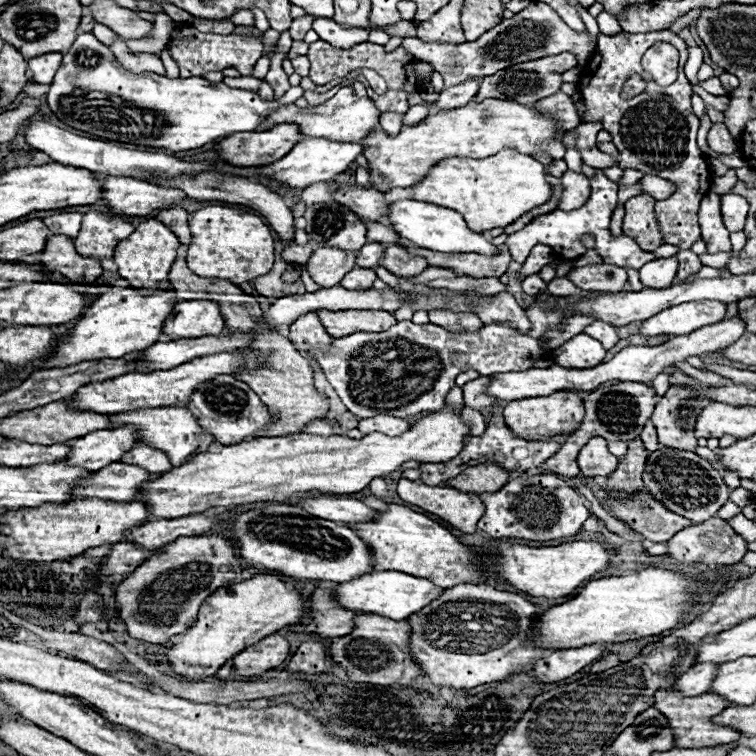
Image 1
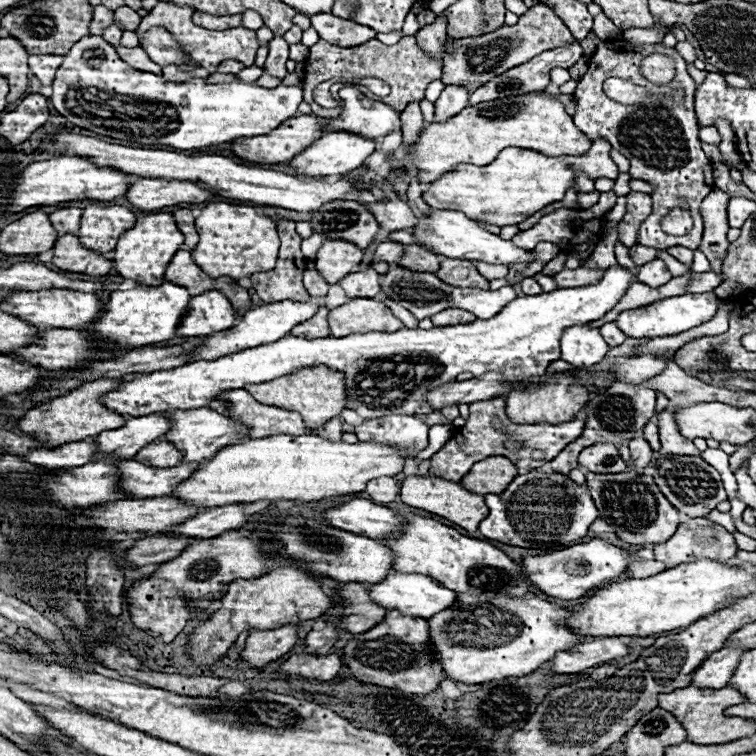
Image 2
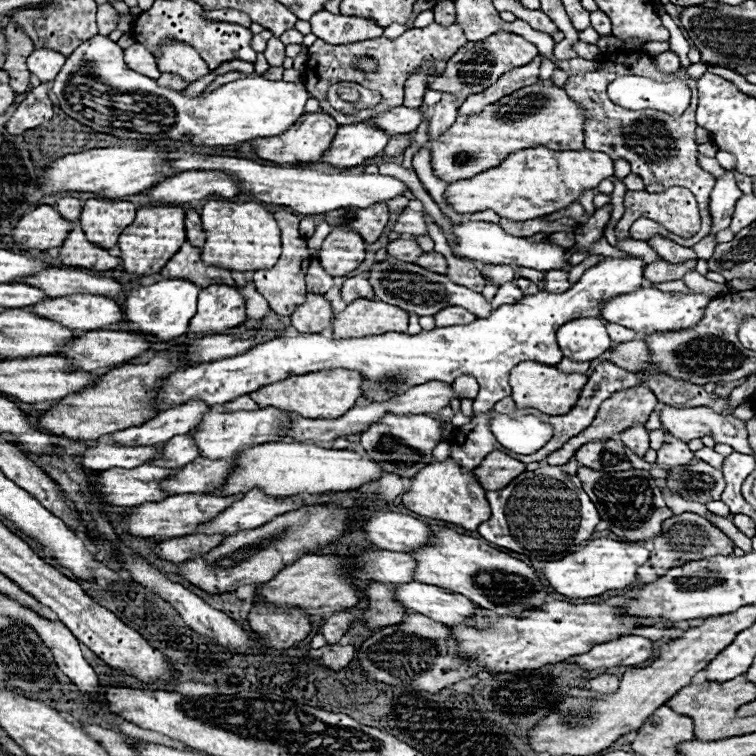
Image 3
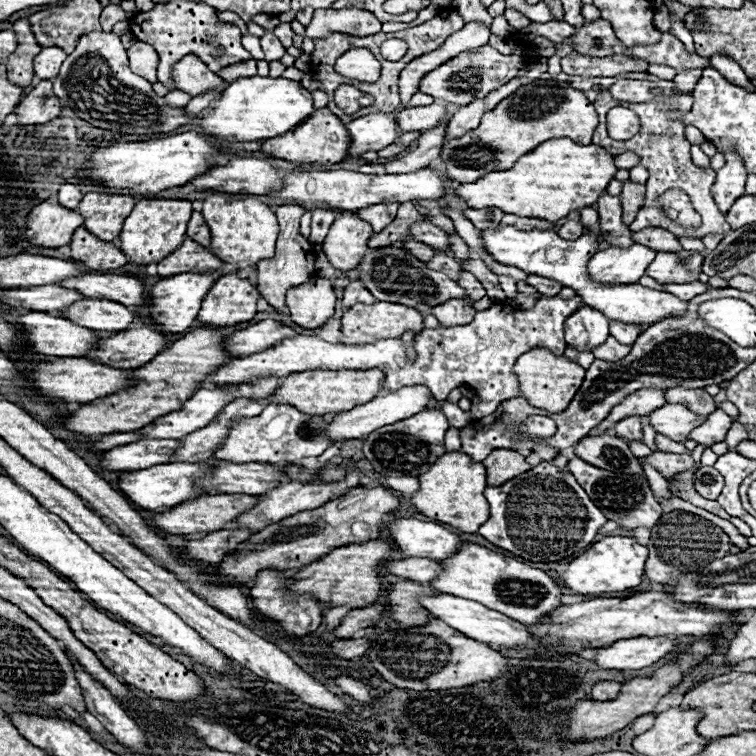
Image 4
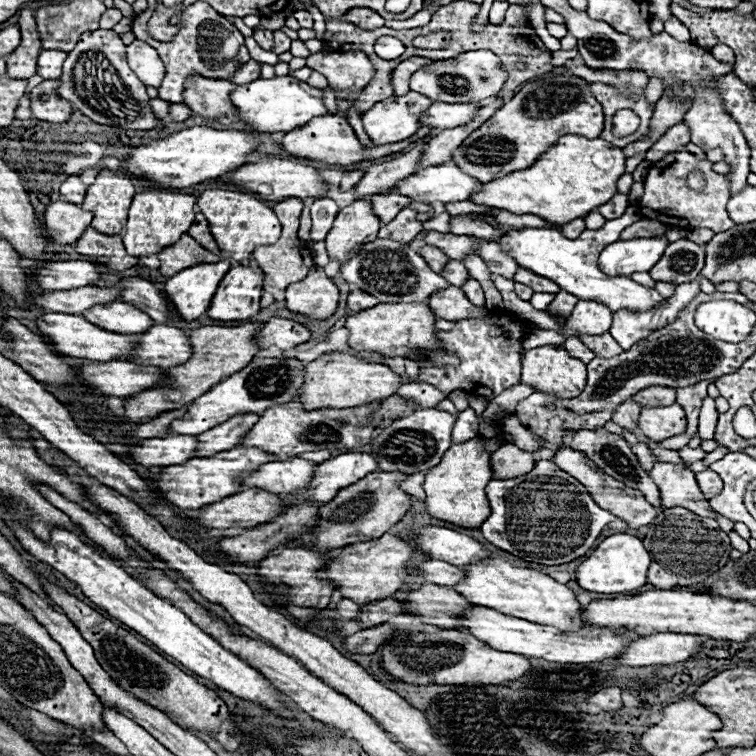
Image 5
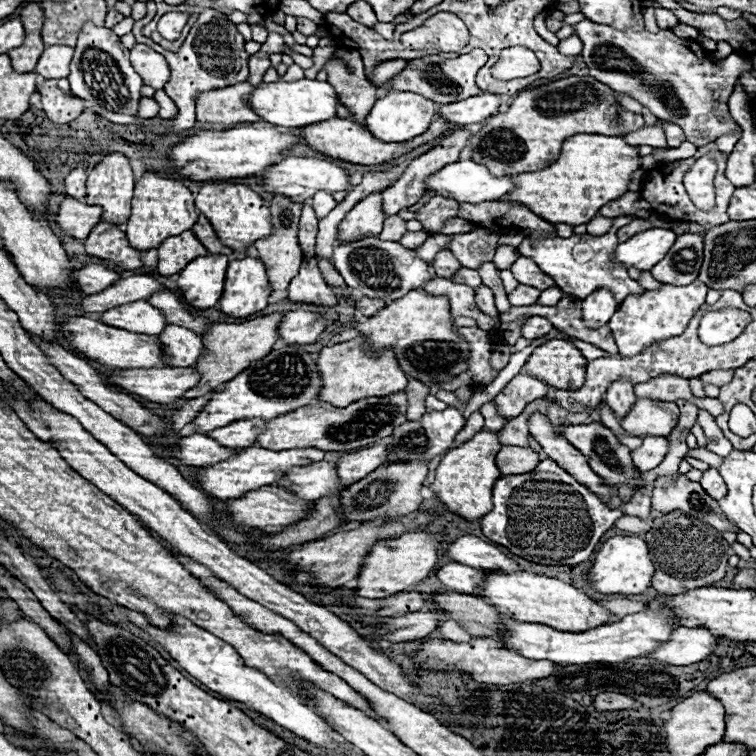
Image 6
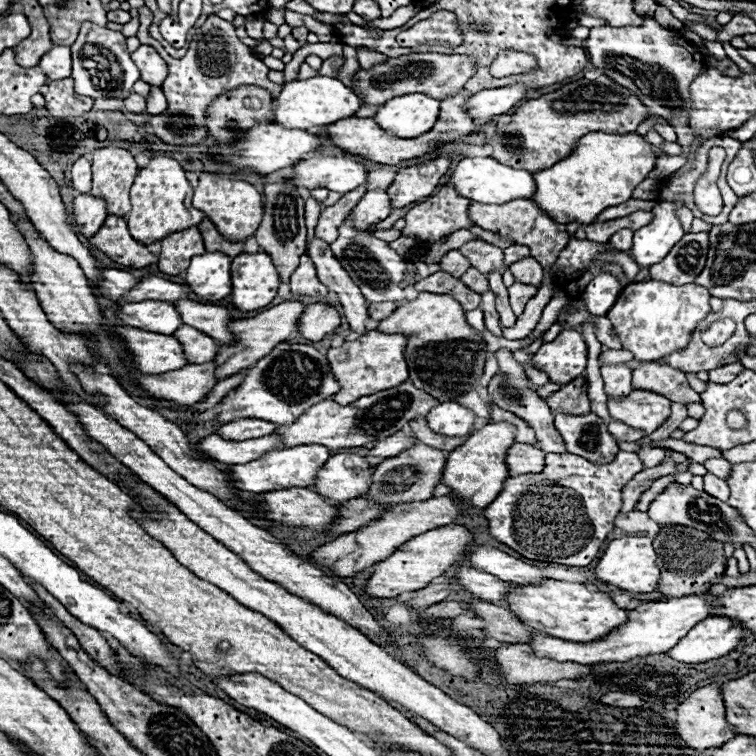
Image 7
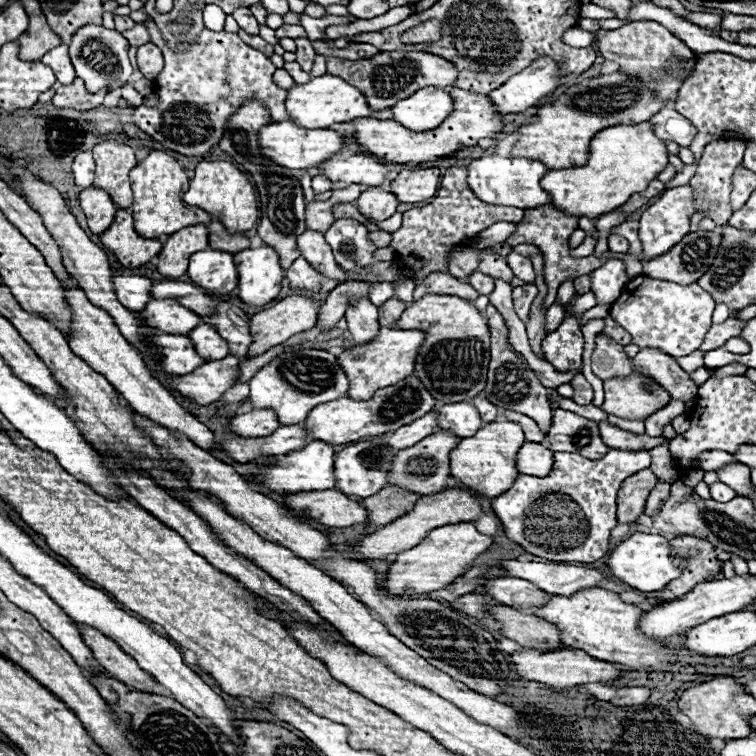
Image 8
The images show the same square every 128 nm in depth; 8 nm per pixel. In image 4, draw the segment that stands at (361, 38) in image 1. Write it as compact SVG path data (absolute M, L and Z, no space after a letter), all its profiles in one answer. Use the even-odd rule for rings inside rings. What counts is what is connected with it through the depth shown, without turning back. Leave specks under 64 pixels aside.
M348 8L344 12L316 10L312 22L306 26L306 38L328 36L328 32L348 32L352 36L370 36L380 32L382 22L372 16L372 12L364 12L358 8Z

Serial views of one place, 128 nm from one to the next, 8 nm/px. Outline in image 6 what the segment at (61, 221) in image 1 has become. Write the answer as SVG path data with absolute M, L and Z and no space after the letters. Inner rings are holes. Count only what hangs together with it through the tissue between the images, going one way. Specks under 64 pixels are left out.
M78 166L66 176L66 194L72 198L84 198L86 196L86 168Z

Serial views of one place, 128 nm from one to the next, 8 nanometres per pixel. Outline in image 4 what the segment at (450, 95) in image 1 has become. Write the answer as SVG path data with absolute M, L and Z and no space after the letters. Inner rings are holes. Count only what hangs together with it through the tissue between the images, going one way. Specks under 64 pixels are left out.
M444 124L440 128L432 128L420 136L420 144L408 156L384 164L386 172L414 172L416 168L426 168L434 158L440 156L440 148L444 142Z

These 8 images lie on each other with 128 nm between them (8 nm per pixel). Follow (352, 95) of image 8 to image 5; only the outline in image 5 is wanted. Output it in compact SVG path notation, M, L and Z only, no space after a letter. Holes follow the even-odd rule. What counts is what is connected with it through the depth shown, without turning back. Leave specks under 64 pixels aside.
M276 76L272 80L258 78L250 84L238 86L232 92L232 104L238 108L238 116L246 120L246 124L254 132L290 132L294 128L304 126L316 116L326 116L328 110L322 98L324 90L312 88L292 76Z

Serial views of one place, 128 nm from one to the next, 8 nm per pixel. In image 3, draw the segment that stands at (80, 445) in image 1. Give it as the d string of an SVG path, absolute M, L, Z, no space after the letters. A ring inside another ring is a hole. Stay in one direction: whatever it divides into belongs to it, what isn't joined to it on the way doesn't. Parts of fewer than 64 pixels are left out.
M188 400L182 406L158 412L148 424L126 428L124 432L114 432L114 440L120 446L152 446L158 442L168 442L174 436L188 434L194 430L202 416L210 410L204 400Z

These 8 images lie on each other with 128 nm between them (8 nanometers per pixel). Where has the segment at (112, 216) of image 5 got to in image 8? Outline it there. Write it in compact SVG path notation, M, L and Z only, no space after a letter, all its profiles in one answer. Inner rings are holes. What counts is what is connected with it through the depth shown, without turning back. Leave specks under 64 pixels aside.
M104 140L92 148L96 160L94 188L102 188L110 194L118 208L132 206L132 190L128 172L136 166L134 150L116 140Z

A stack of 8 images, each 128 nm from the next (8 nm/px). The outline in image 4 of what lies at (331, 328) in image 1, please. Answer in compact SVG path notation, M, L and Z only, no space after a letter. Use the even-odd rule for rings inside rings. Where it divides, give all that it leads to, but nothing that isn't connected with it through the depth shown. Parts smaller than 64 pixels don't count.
M376 302L372 306L368 304L356 304L342 316L342 338L340 342L344 344L372 344L376 340L386 340L386 338L400 338L404 332L414 332L420 334L424 330L424 318L416 308L404 306L404 304L394 304L394 302Z

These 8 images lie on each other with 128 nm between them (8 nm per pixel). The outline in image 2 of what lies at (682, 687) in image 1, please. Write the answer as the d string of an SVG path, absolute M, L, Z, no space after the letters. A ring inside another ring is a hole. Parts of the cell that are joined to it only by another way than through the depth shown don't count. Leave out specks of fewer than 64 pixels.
M740 646L722 648L720 652L714 652L694 672L692 684L698 688L724 688L724 686L728 686L744 652L746 652L746 648L740 648Z

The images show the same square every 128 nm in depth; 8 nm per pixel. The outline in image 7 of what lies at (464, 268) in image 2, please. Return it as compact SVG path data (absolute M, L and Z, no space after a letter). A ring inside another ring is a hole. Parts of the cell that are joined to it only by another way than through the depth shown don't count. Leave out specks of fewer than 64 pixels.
M484 292L482 294L482 311L484 313L485 327L494 336L502 336L502 326L500 326L500 320L498 320L498 313L495 307L495 295L492 292Z

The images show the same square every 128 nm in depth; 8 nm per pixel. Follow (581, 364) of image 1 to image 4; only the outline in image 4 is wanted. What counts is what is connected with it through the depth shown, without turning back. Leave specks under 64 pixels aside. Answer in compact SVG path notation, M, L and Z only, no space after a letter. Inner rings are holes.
M582 306L564 322L566 344L576 346L578 350L592 350L608 338L608 322L610 320L602 312Z

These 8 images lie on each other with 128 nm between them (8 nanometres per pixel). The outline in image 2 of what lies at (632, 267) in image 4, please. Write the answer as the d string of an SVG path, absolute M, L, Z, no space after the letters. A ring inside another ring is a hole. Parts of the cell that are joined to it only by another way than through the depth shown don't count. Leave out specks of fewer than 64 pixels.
M614 264L604 270L604 276L596 284L560 288L536 296L516 298L490 320L438 326L432 330L402 328L398 332L366 332L350 334L344 338L328 336L306 340L288 334L272 344L246 348L216 360L198 360L180 368L142 374L120 384L118 390L104 396L104 402L114 412L128 416L204 408L226 390L244 388L246 384L270 382L304 366L310 368L324 364L346 374L346 406L354 408L362 418L390 416L396 412L414 416L420 412L430 412L430 408L422 404L424 392L428 392L428 388L456 380L460 372L472 372L476 378L486 372L498 372L502 376L504 388L510 388L512 380L542 376L548 364L560 358L560 330L568 328L568 324L600 320L616 306L616 302L626 294L634 280L634 272Z

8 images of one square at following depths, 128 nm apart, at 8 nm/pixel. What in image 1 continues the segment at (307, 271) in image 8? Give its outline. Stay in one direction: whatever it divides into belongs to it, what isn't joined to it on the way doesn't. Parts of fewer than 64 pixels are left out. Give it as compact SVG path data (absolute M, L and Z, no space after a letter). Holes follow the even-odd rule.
M310 312L308 316L300 316L300 320L296 320L296 324L290 326L290 340L296 344L296 348L308 350L308 348L328 348L332 336L326 334L322 322L318 320L318 314Z

